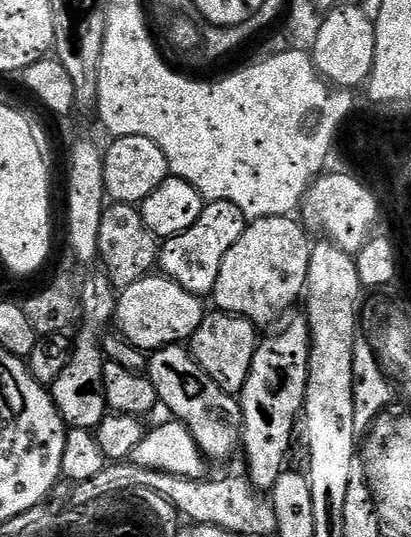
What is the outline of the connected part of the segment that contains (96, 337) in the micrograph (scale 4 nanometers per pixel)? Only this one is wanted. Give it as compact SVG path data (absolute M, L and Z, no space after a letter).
M103 269L90 272L85 277L84 284L79 284L78 315L82 320L79 324L80 332L74 335L72 356L66 369L58 373L50 388L52 400L69 428L99 428L100 422L109 414L110 408L104 396L106 358L101 347L101 336L105 334L107 323L111 324L115 320L117 298L117 288L112 286L108 272Z

